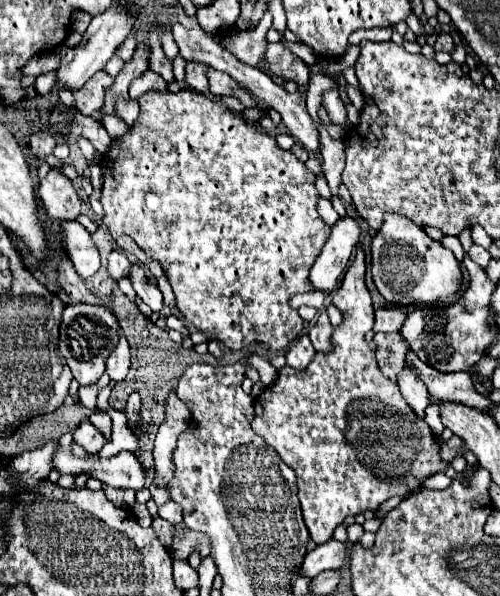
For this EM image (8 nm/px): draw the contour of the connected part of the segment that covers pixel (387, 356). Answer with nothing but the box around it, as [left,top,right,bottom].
[372,332,404,380]

